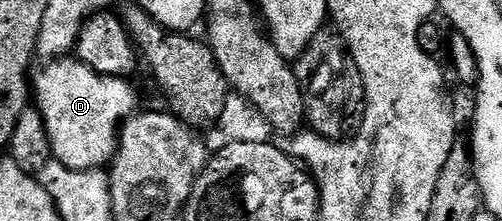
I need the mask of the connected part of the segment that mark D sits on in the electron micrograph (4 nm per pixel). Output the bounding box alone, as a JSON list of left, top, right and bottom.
[31,59,138,169]

